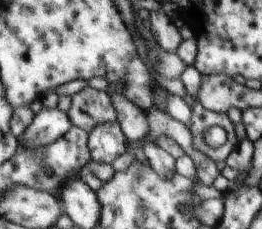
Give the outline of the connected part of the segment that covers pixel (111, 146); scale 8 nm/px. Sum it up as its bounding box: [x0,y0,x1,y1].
[90,120,129,165]

